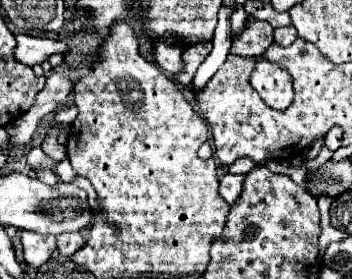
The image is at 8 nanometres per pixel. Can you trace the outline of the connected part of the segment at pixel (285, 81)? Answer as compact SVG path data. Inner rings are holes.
M259 62L251 74L251 86L259 92L267 106L275 110L285 110L293 100L291 78L279 66L269 62Z

